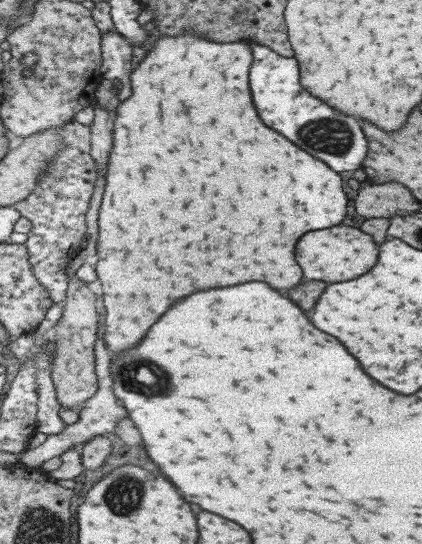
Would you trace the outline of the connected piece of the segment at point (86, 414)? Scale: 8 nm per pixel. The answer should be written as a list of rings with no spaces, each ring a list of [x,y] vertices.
[[[105,338],[98,340],[96,354],[98,377],[100,378],[100,389],[98,390],[98,394],[95,394],[94,398],[91,398],[79,409],[80,416],[76,423],[67,426],[66,429],[58,435],[47,435],[47,439],[42,445],[39,445],[34,449],[27,449],[22,453],[22,457],[18,461],[23,461],[29,467],[43,466],[43,462],[47,462],[50,458],[65,454],[69,448],[73,448],[74,446],[77,446],[77,444],[85,444],[96,436],[114,435],[115,428],[117,428],[117,422],[128,417],[127,410],[119,404],[119,399],[117,399],[115,392],[113,392],[113,376],[111,376],[113,356],[107,352]]]

